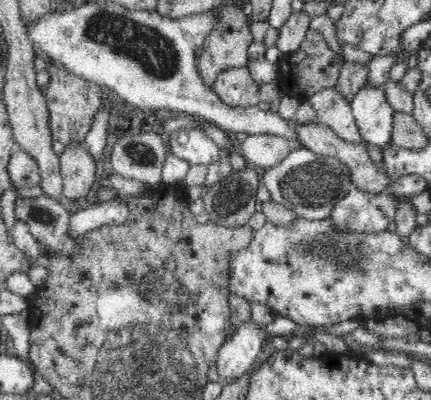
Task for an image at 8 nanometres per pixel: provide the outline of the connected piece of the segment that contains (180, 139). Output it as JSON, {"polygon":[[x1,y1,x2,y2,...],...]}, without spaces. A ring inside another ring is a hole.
{"polygon":[[200,129,174,131,166,137,170,152,192,165,208,166,217,160,221,152,221,148]]}

